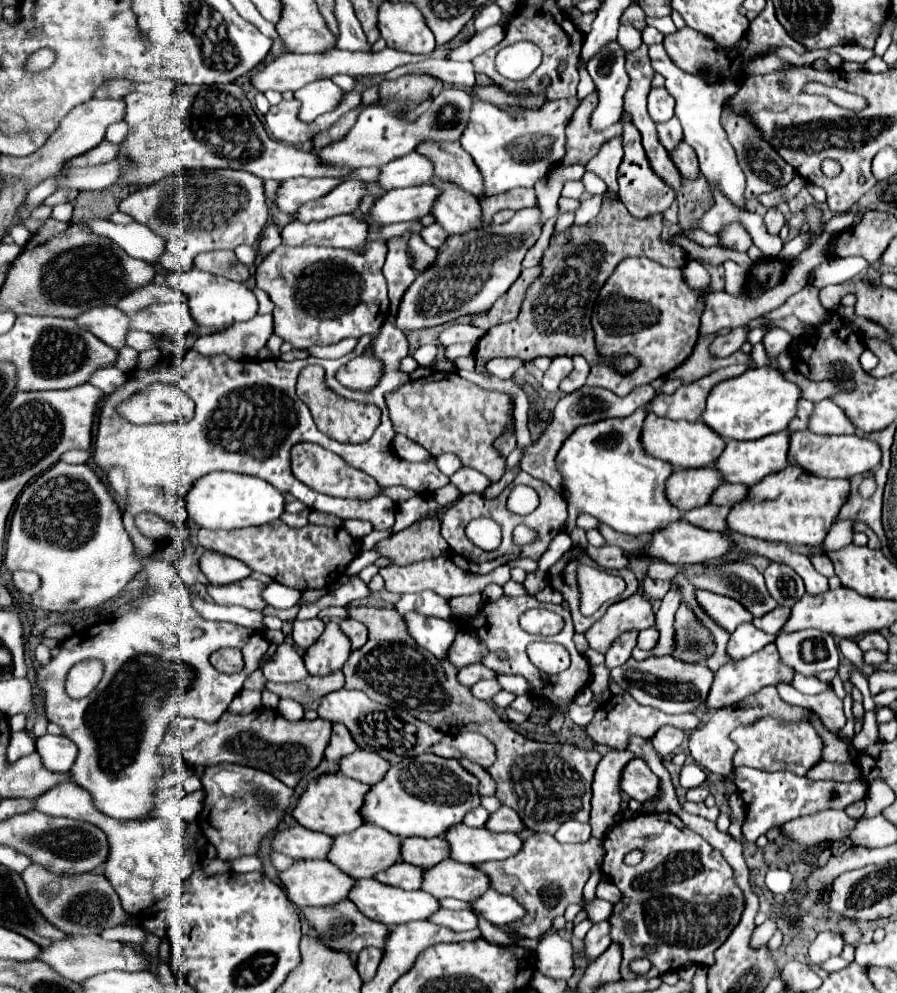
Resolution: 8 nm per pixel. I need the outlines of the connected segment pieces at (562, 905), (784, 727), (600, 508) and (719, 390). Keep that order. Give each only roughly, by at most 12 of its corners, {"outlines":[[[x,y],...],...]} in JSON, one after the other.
{"outlines":[[[532,834],[510,860],[480,864],[540,938],[602,862],[602,840]],[[762,718],[738,726],[734,768],[790,770],[822,762],[810,718]],[[646,406],[578,426],[556,454],[568,504],[632,536],[680,518],[646,456]],[[768,366],[718,382],[702,422],[724,440],[788,428],[800,390]]]}

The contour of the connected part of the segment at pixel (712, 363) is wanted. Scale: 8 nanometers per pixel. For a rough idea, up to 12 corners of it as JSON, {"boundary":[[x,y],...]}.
{"boundary":[[717,333],[700,336],[692,356],[670,376],[686,384],[730,366],[748,364],[740,350],[728,358],[714,358],[708,346]]}

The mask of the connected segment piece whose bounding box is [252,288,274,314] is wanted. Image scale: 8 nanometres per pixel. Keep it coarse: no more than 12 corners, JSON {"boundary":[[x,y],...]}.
{"boundary":[[254,288],[258,298],[258,314],[270,314],[274,304],[266,292]]}

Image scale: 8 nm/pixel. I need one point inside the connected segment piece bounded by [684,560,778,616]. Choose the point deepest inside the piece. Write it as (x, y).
(739, 580)

